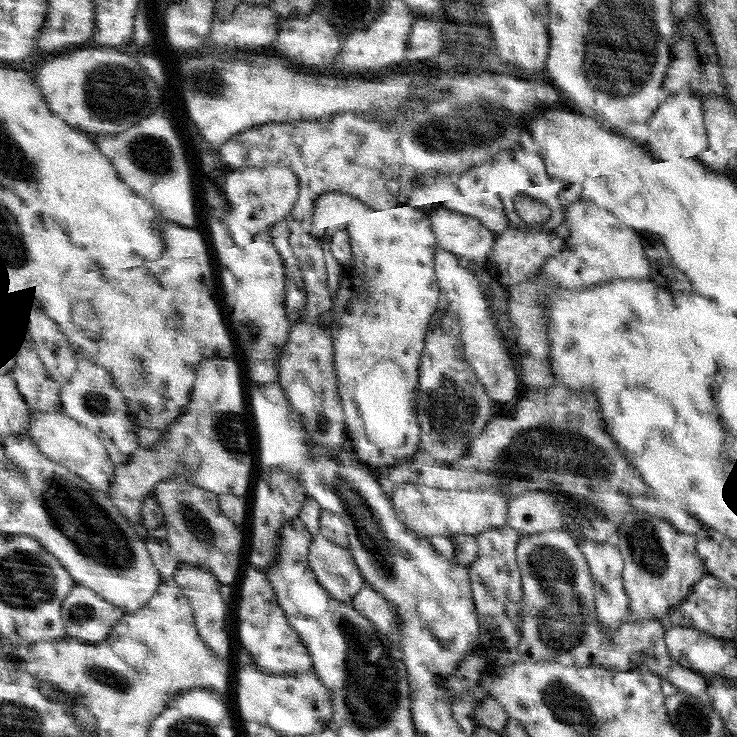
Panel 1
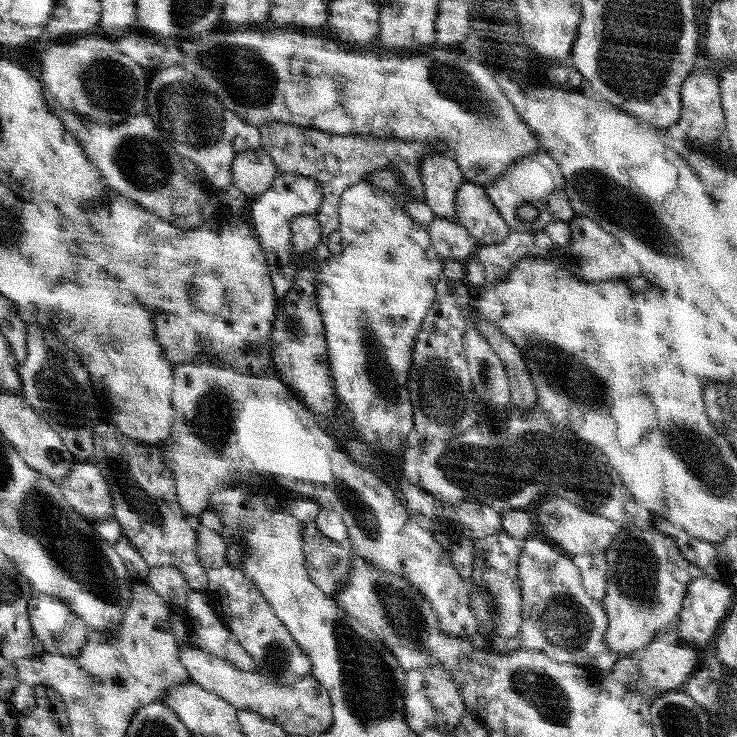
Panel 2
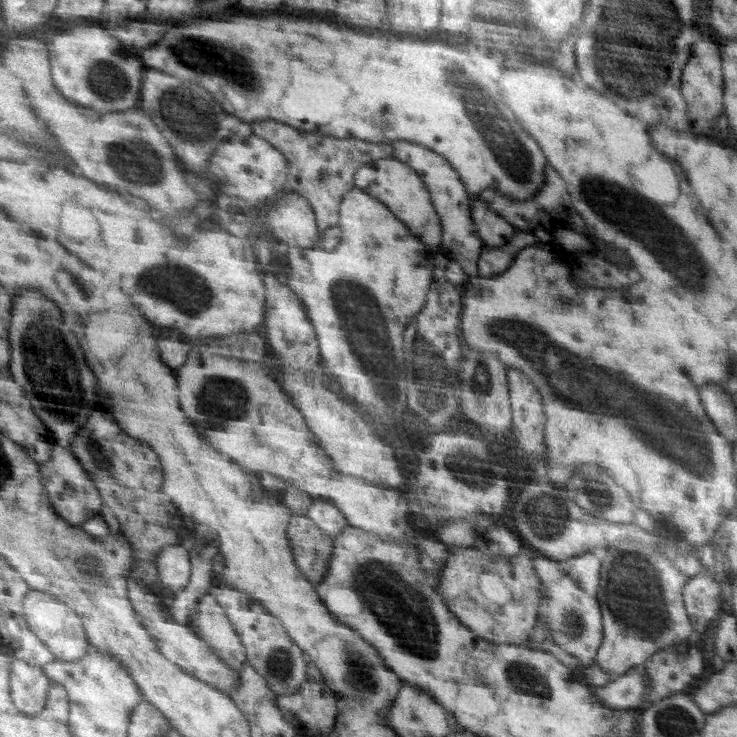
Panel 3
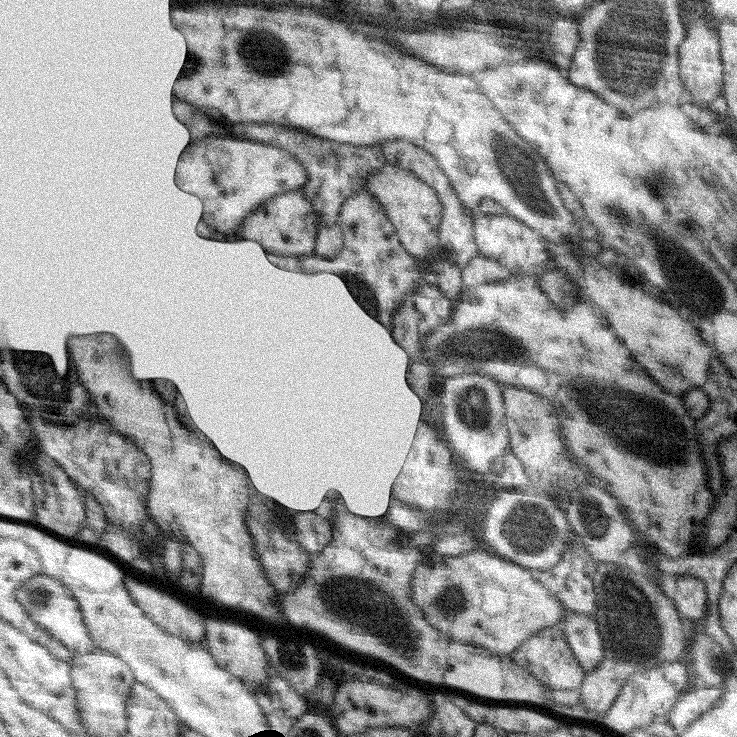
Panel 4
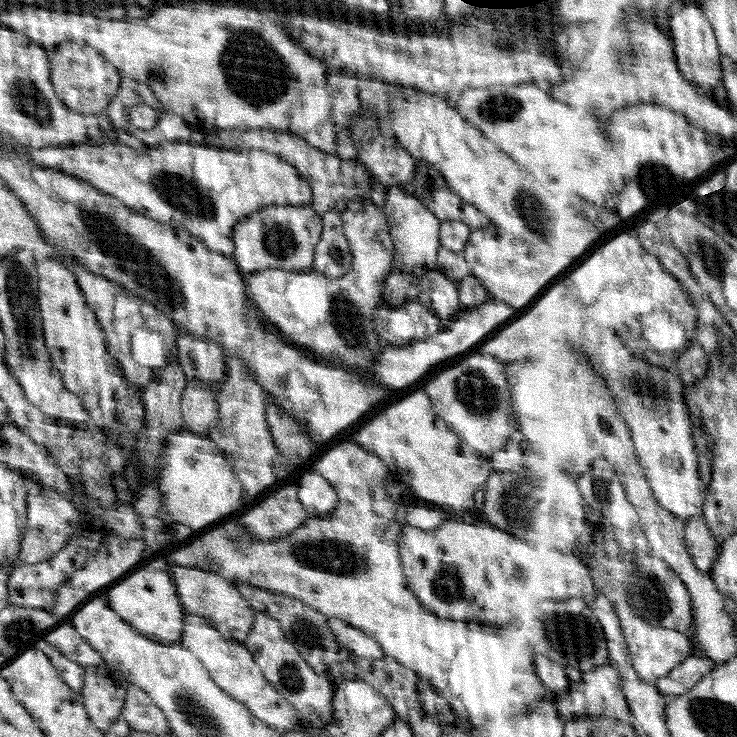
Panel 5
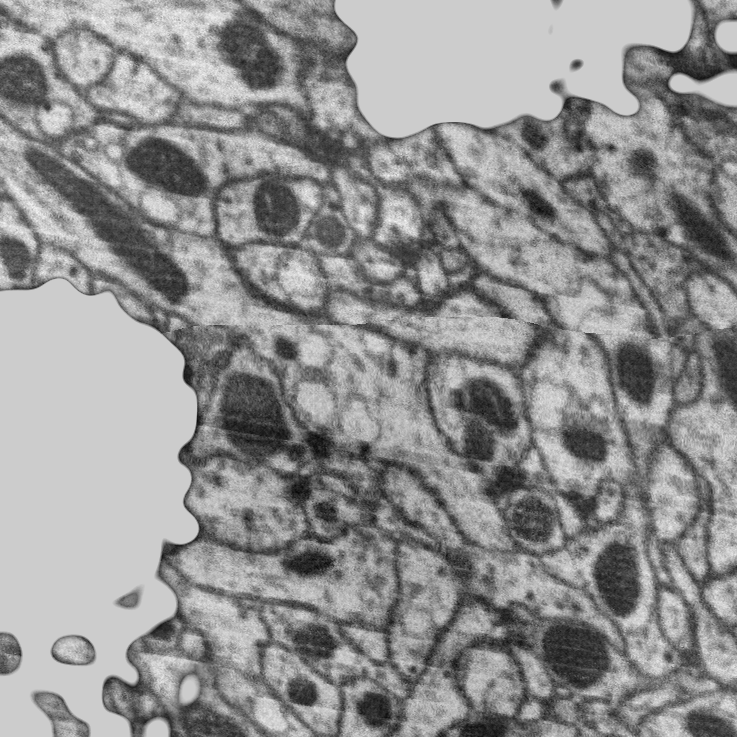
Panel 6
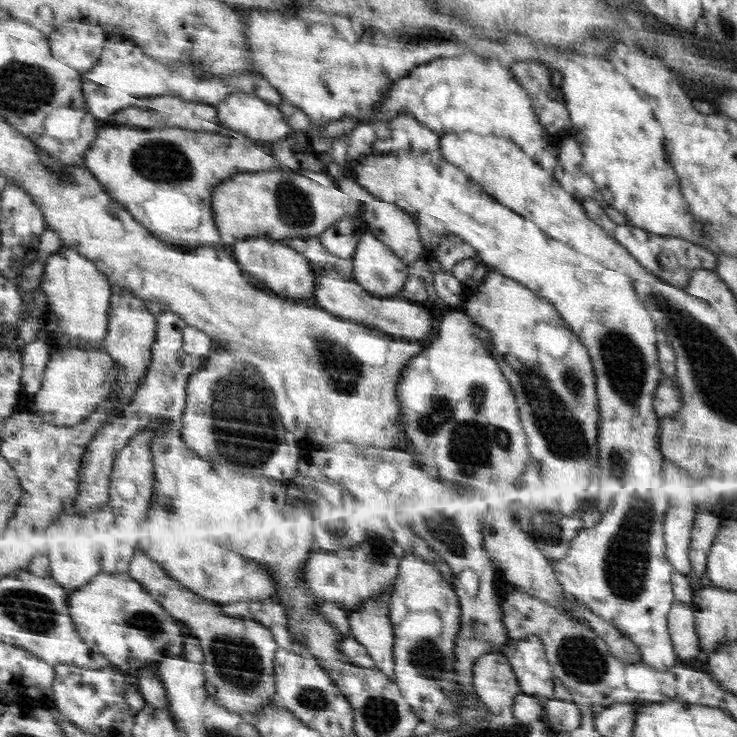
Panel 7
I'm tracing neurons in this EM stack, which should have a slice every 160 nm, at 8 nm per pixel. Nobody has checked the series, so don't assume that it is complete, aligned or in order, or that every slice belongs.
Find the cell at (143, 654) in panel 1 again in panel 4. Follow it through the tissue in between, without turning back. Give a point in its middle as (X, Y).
(106, 684)

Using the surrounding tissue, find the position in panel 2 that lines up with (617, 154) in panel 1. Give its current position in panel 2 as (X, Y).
(638, 151)

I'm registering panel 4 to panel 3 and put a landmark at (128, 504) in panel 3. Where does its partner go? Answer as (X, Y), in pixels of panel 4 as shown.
(122, 519)

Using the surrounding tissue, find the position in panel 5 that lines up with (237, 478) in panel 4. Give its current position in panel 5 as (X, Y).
(242, 484)

